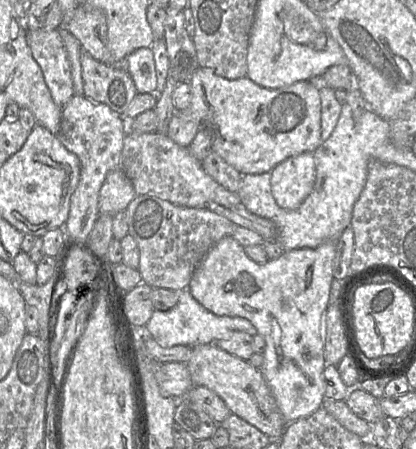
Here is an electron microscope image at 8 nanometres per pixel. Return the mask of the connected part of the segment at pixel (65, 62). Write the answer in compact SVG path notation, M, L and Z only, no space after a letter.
M59 29L27 30L26 41L42 70L53 101L63 108L75 93L70 62Z

